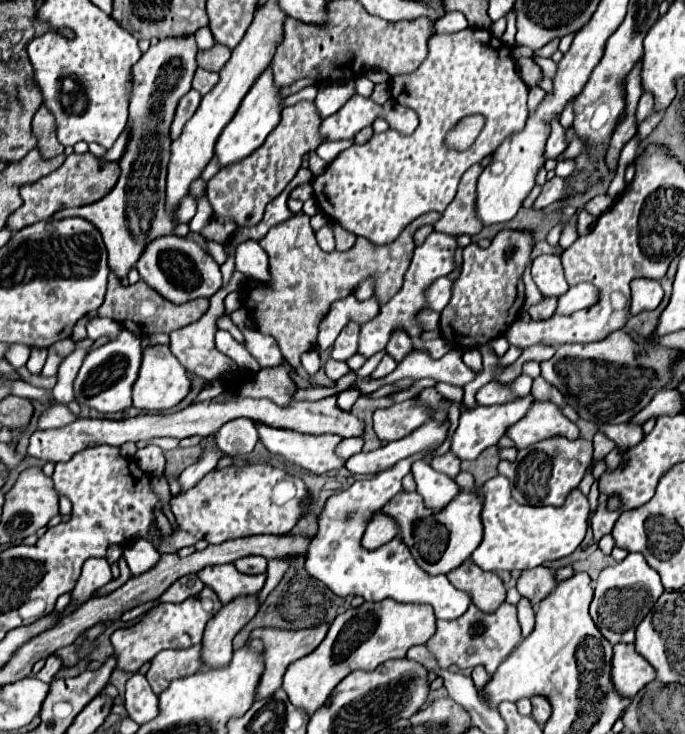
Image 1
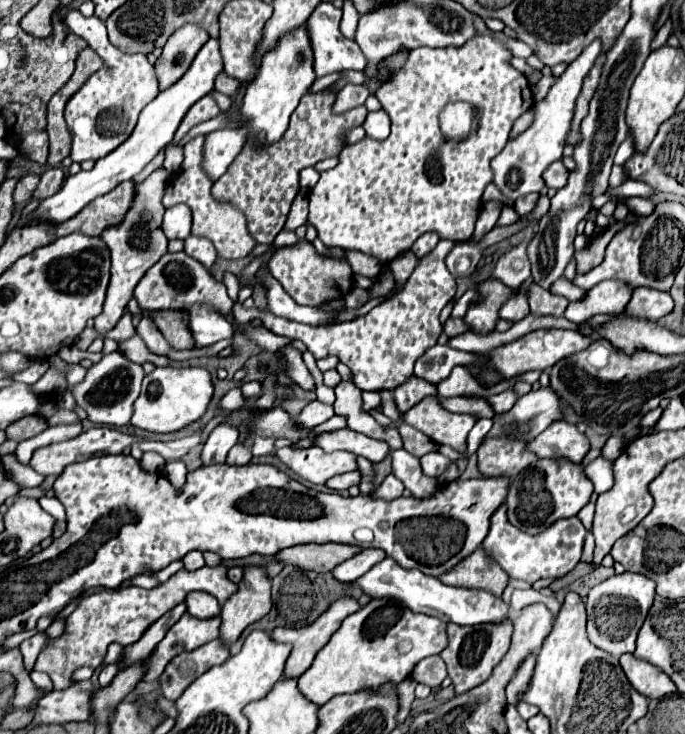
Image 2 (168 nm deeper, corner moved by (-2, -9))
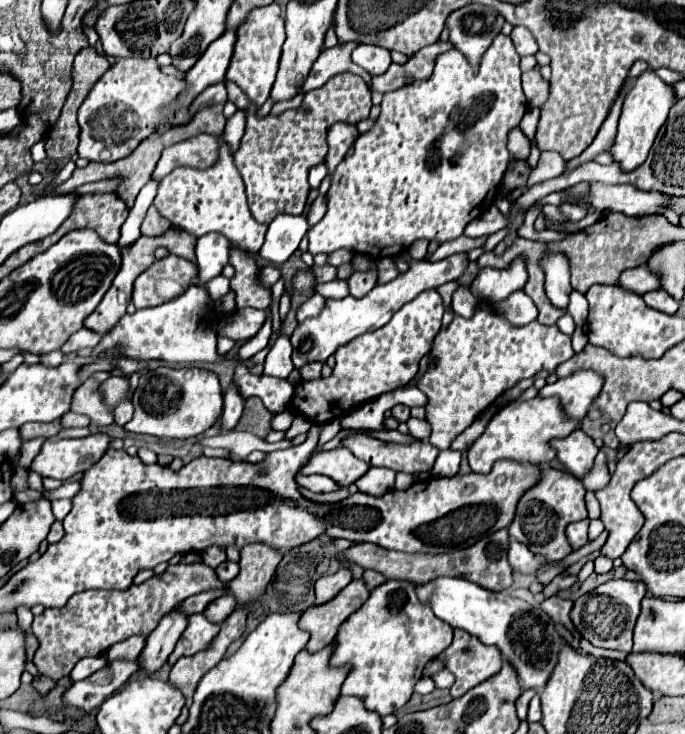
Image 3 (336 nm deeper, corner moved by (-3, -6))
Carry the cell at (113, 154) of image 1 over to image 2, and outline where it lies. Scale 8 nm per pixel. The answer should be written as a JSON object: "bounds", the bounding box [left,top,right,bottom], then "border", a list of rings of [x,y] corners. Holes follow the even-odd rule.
{"bounds":[16,39,224,227],"border":[[[208,39],[204,43],[204,47],[198,51],[196,59],[192,61],[188,73],[182,75],[172,87],[164,89],[152,103],[148,103],[144,107],[144,111],[140,113],[136,129],[118,149],[114,149],[114,153],[96,161],[94,169],[80,171],[78,175],[70,175],[66,179],[64,187],[56,195],[40,201],[40,205],[34,211],[30,211],[28,215],[24,215],[16,223],[16,227],[26,227],[32,223],[44,223],[44,221],[52,223],[52,225],[60,225],[60,223],[68,221],[70,217],[74,217],[78,211],[82,211],[96,197],[106,195],[108,191],[118,187],[122,181],[128,181],[134,175],[138,175],[156,157],[156,153],[174,139],[174,133],[176,133],[180,121],[184,119],[184,115],[188,113],[188,109],[198,99],[202,99],[204,95],[208,95],[214,89],[214,79],[218,77],[218,73],[222,73],[222,69],[224,67],[222,67],[222,55],[218,49],[218,39]]]}

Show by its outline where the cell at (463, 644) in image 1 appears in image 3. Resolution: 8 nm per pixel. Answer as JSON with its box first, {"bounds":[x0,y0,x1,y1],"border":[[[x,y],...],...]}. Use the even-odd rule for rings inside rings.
{"bounds":[443,628,503,698],"border":[[[455,628],[455,638],[443,654],[447,660],[447,670],[455,676],[455,684],[451,686],[453,698],[463,696],[473,686],[497,674],[503,662],[497,646],[487,646],[477,636],[471,636],[459,628]]]}

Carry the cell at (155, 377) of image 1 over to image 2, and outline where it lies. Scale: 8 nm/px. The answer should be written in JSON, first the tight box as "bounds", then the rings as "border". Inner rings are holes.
{"bounds":[130,365,214,433],"border":[[[180,365],[156,367],[142,381],[142,393],[134,403],[134,415],[130,423],[150,433],[180,431],[198,421],[206,413],[212,395],[214,395],[212,377],[204,367],[180,367]]]}

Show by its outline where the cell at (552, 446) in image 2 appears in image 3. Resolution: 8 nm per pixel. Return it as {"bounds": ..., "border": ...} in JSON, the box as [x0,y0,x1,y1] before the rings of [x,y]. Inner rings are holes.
{"bounds":[551,428,599,478],"border":[[[581,428],[573,430],[565,438],[551,440],[551,448],[557,452],[557,460],[565,466],[565,470],[577,478],[583,478],[589,472],[599,452],[593,438],[589,438]]]}

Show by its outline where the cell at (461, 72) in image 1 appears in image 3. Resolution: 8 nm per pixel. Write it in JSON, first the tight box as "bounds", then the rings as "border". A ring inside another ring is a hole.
{"bounds":[307,34,527,260],"border":[[[497,34],[493,38],[489,50],[483,54],[479,72],[473,72],[469,62],[455,48],[439,54],[431,78],[413,80],[399,90],[383,94],[381,114],[375,126],[355,140],[355,150],[337,166],[337,176],[327,192],[327,212],[307,232],[309,252],[317,254],[347,248],[379,260],[401,254],[419,238],[435,240],[439,244],[459,238],[465,226],[493,204],[509,162],[507,134],[521,122],[525,110],[527,98],[521,88],[519,54],[509,36]],[[479,98],[487,98],[487,114],[462,132],[455,123],[451,130],[449,112],[453,106],[459,104],[461,108],[467,108]]]}

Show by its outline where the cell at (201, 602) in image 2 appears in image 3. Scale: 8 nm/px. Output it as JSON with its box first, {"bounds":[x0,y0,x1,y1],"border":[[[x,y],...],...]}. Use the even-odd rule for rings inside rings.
{"bounds":[203,594,237,624],"border":[[[225,594],[221,598],[215,598],[205,610],[203,610],[203,616],[215,624],[221,624],[223,618],[227,618],[227,614],[231,614],[235,610],[237,602],[235,598],[231,598],[231,594]]]}

